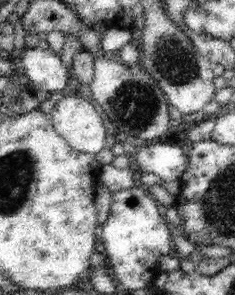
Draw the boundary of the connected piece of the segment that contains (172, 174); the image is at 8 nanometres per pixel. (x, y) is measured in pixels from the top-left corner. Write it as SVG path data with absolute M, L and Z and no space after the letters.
M158 143L143 147L137 153L140 172L154 173L164 181L181 179L186 171L186 154L178 145Z

